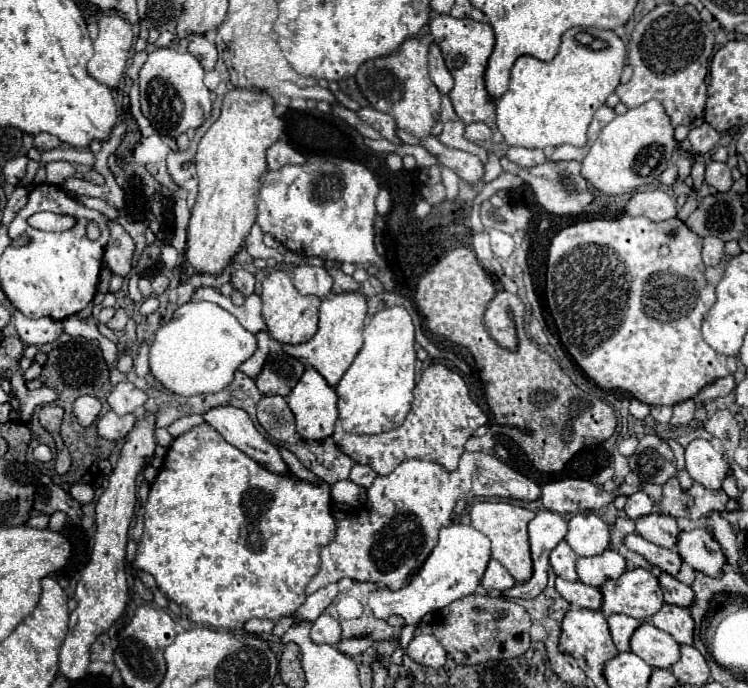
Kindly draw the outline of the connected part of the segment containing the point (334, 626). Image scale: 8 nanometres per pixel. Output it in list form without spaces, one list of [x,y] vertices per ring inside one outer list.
[[[322,614],[314,622],[310,638],[316,644],[338,644],[340,638],[342,638],[342,626],[340,626],[340,622],[336,618],[332,618],[328,614]]]

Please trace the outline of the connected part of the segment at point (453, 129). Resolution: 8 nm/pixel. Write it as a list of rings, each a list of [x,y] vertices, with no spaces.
[[[446,94],[442,96],[442,122],[444,122],[444,128],[442,128],[442,132],[438,134],[438,140],[440,140],[444,146],[458,148],[458,150],[466,150],[466,152],[470,152],[470,154],[478,154],[478,156],[482,158],[482,162],[486,162],[486,154],[488,154],[486,148],[464,138],[464,126],[466,126],[466,124],[454,114],[452,102],[450,102],[450,98],[448,98]]]

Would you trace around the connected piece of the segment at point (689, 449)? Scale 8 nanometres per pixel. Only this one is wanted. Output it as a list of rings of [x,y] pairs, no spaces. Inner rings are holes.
[[[702,438],[692,440],[686,446],[686,470],[694,482],[708,490],[720,490],[724,478],[732,474],[728,458]]]

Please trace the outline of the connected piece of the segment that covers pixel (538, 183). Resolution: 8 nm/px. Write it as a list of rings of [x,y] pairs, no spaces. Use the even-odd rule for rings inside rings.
[[[500,158],[500,164],[504,168],[504,172],[516,174],[520,176],[524,182],[528,182],[536,194],[538,204],[556,216],[568,216],[568,214],[582,214],[586,210],[586,206],[590,206],[594,202],[594,192],[590,188],[590,184],[586,182],[586,178],[582,178],[580,174],[580,162],[544,162],[540,166],[534,168],[522,168],[522,166],[514,166],[514,162],[510,162],[508,158]]]

